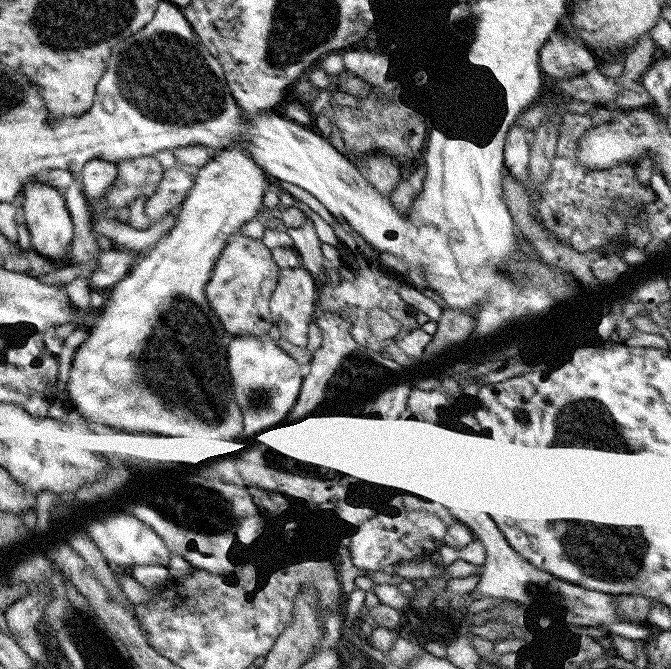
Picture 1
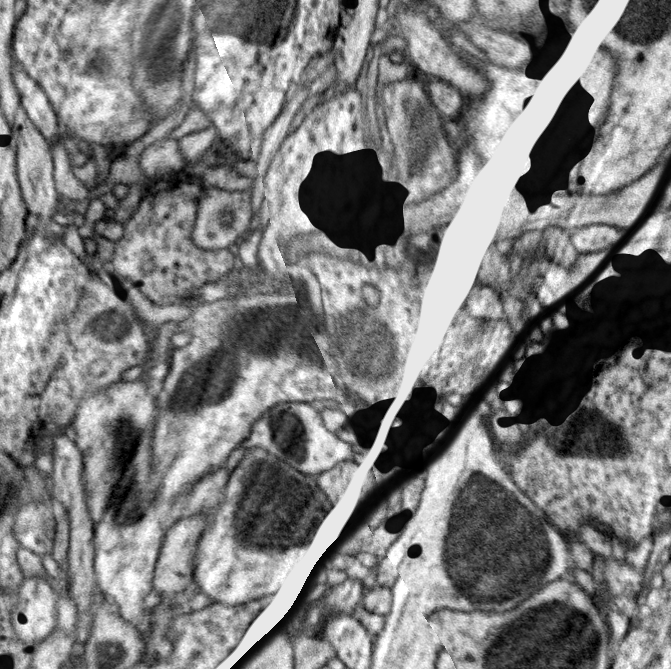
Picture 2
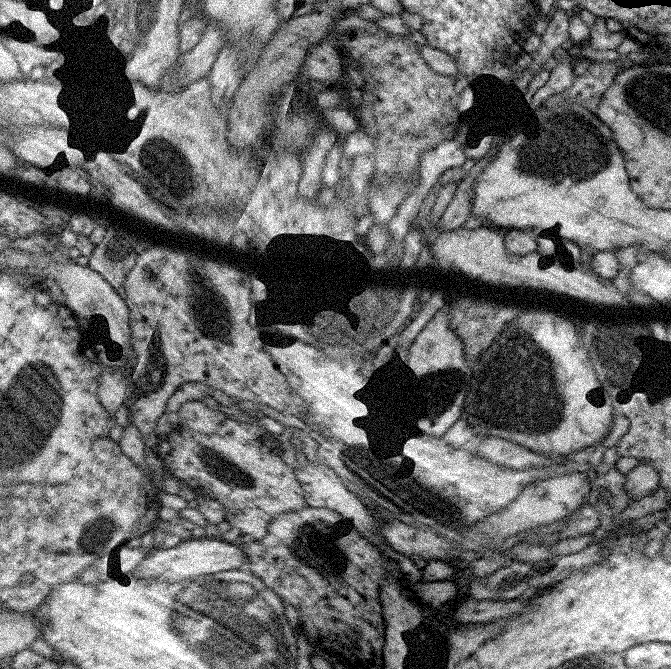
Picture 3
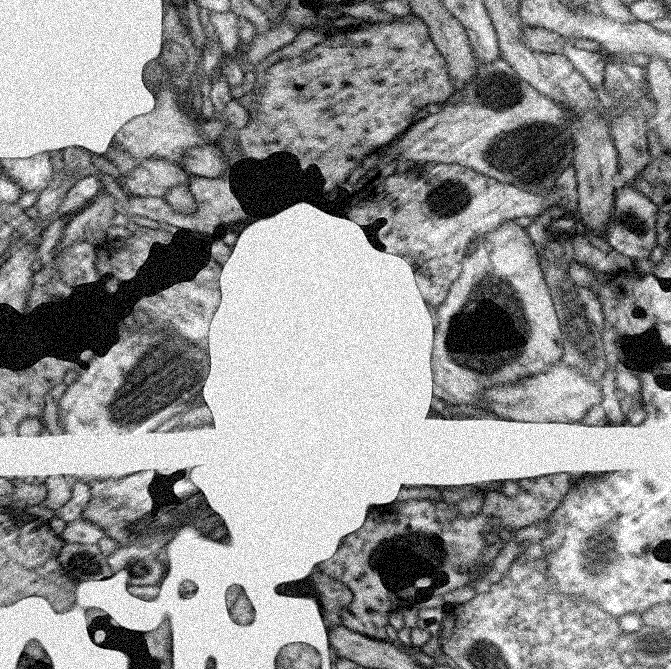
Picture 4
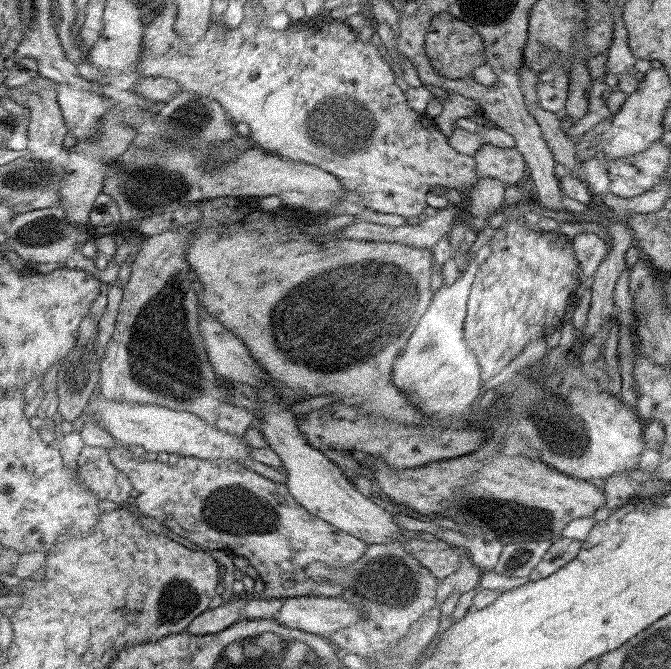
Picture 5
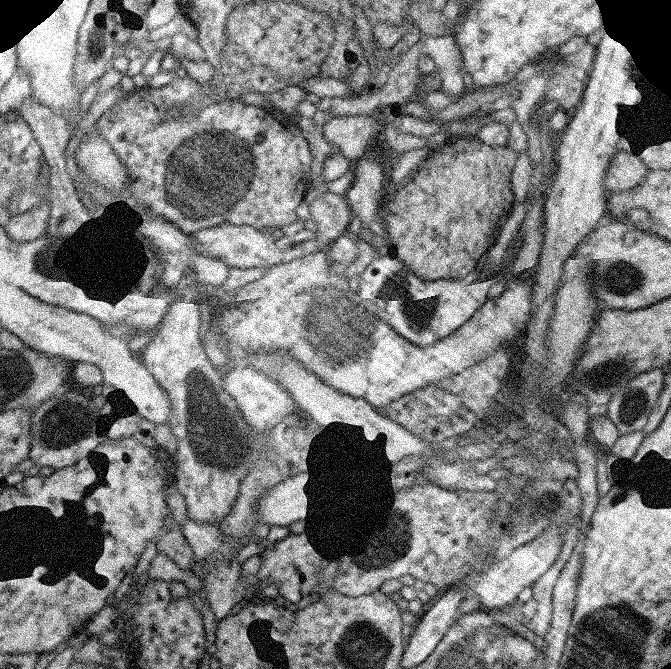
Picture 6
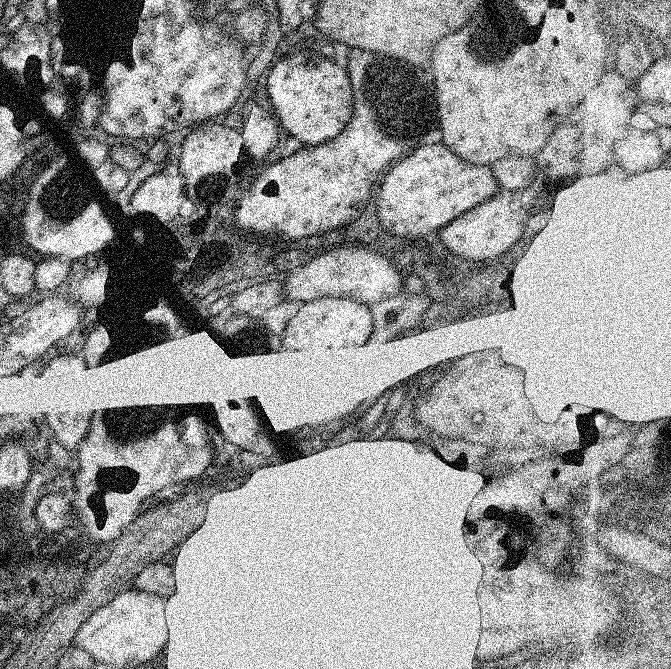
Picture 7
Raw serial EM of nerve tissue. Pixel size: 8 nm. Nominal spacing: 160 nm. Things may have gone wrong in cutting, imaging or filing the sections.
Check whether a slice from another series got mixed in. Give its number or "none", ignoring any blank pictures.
7

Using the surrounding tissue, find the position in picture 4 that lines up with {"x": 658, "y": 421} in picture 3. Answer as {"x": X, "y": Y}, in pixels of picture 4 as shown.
{"x": 27, "y": 385}

